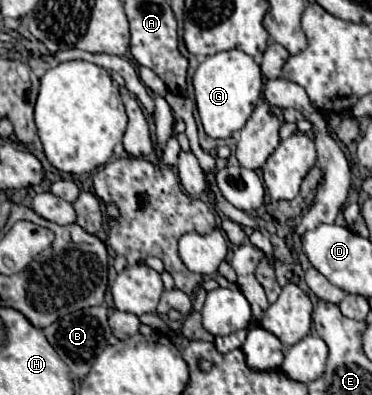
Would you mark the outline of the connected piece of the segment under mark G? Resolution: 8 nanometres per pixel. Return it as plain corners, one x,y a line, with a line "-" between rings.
225,50
217,52
213,56
207,56
195,76
193,76
193,86
195,86
195,98
197,98
197,110
201,114
201,122
205,132
211,138
229,138
233,132
241,130
251,116
261,88
261,68
249,54
241,50

